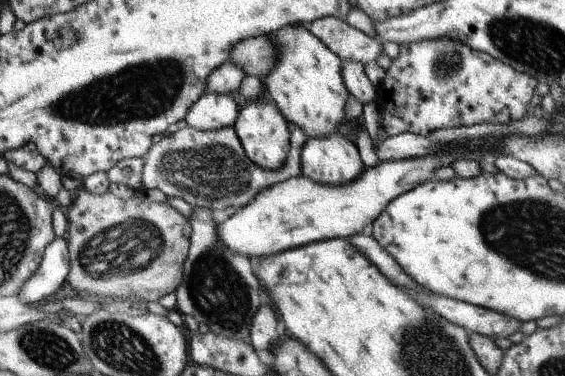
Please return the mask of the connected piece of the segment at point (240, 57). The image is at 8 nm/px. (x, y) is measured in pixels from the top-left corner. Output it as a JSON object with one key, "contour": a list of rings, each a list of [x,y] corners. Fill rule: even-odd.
{"contour":[[[262,35],[237,42],[229,52],[228,62],[241,68],[245,75],[263,80],[275,64],[275,46],[271,36]]]}

